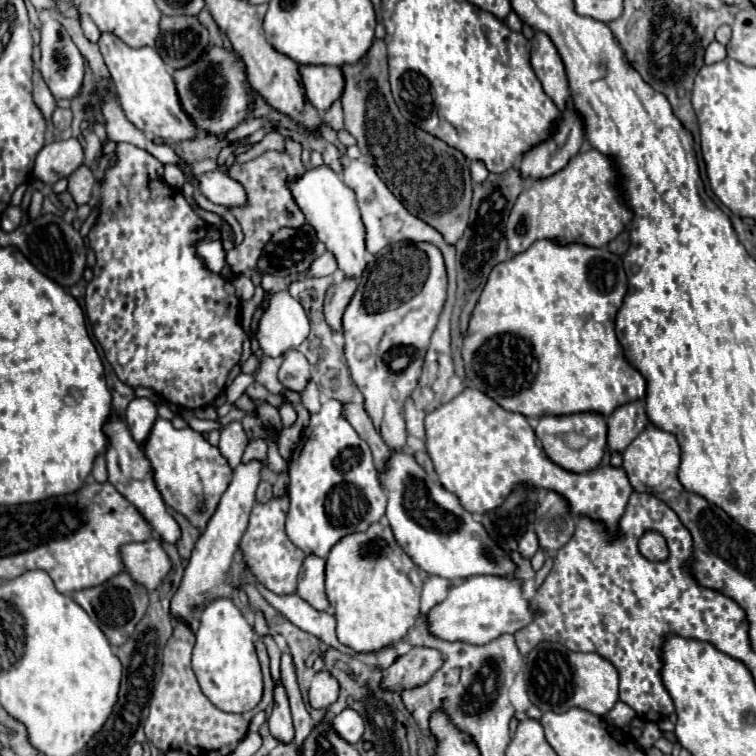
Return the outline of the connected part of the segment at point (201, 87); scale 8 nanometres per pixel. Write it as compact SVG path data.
M210 46L208 52L200 58L200 62L176 70L174 80L184 110L204 132L224 136L230 128L238 126L248 114L248 96L242 86L242 82L246 80L244 64L240 64L236 56L224 48Z

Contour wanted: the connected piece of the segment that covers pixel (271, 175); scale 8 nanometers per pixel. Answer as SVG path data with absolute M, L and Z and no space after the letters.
M284 136L284 144L286 144L286 152L280 154L276 150L268 150L262 156L246 162L246 164L232 164L228 170L228 176L236 182L240 182L246 190L248 196L248 204L240 206L240 208L228 208L234 218L238 220L238 224L242 226L242 234L244 240L232 248L226 256L228 266L232 268L234 274L250 274L252 268L256 268L258 256L264 248L264 244L280 230L280 228L300 228L300 224L306 224L304 214L300 212L300 208L296 208L296 202L292 200L292 190L288 188L288 176L300 176L300 172L304 172L304 164L300 160L300 152L302 146L300 142L292 140L290 136Z

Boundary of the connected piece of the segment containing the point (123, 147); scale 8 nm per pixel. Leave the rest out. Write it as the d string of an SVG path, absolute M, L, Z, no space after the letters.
M126 142L118 144L116 156L118 156L118 166L106 170L106 184L100 188L100 192L102 192L102 204L100 204L102 218L92 226L92 242L90 242L90 246L92 246L94 254L96 254L96 264L94 264L94 276L88 282L88 286L86 286L86 314L88 314L88 320L90 320L92 332L94 332L96 340L100 342L106 360L112 364L116 376L124 384L128 384L132 388L138 388L138 386L150 388L150 390L158 392L170 404L176 404L176 406L182 406L182 408L188 408L188 410L206 408L208 404L214 404L216 398L224 392L228 374L240 362L240 356L242 356L242 342L244 342L246 334L244 334L244 328L240 324L240 298L236 296L234 286L230 284L230 280L226 280L220 274L208 272L204 268L204 264L196 258L192 242L198 236L202 238L204 232L194 234L192 230L196 226L204 224L204 220L194 214L194 210L184 200L184 196L182 196L182 192L178 188L168 186L160 178L162 164L152 154L148 154L146 150L140 150L140 148L136 148L132 144L126 144Z

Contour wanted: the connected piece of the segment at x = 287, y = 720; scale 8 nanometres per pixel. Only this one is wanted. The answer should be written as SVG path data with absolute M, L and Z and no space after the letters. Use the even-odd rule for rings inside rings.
M280 680L274 684L274 710L268 718L270 732L274 738L280 742L292 742L294 738L294 728L292 728L292 714L288 708L288 696L284 696L284 686Z

